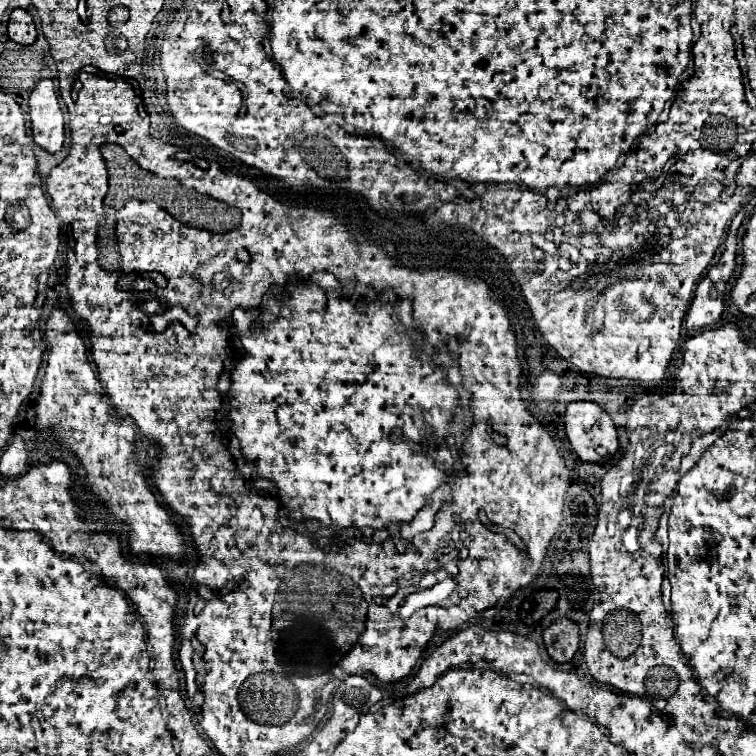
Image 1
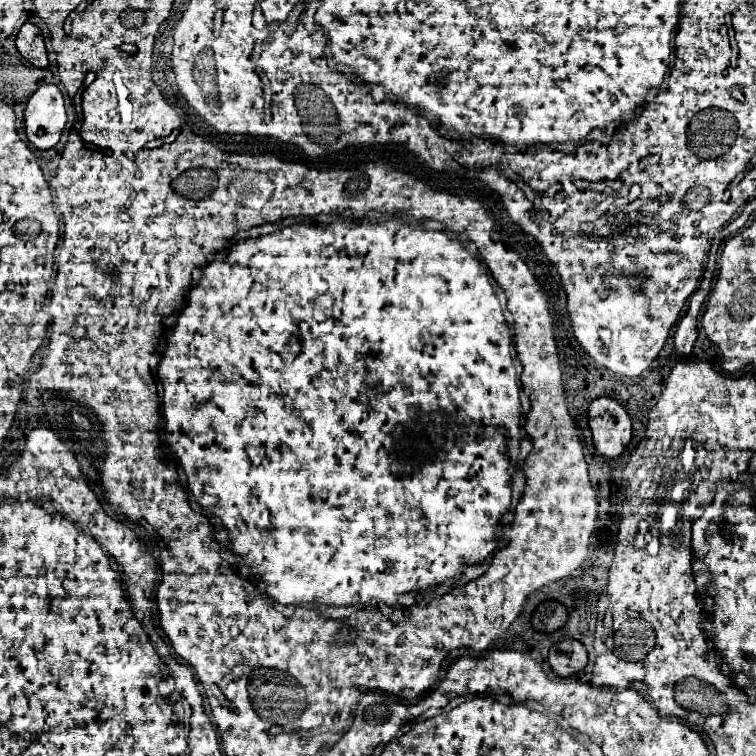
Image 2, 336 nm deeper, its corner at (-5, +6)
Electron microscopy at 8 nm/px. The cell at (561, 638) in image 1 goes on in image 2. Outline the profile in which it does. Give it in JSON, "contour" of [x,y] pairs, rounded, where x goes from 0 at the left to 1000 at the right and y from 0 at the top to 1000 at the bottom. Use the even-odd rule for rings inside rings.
{"contour":[[[747,845],[729,856],[726,880],[739,896],[763,893],[776,880],[776,861],[766,848]]]}

